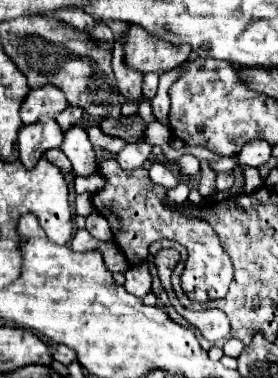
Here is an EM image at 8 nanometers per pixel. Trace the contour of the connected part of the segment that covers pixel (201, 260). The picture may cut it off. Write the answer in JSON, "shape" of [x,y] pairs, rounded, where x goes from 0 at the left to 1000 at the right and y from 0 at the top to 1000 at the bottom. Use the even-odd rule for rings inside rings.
{"shape":[[[381,423],[360,434],[360,455],[388,487],[367,508],[338,513],[331,540],[367,571],[381,571],[410,635],[453,672],[464,698],[482,704],[525,688],[547,643],[597,630],[622,632],[676,661],[651,725],[651,759],[673,783],[698,799],[806,788],[838,738],[838,701],[755,593],[734,593],[734,582],[676,582],[676,571],[647,571],[647,550],[669,550],[676,534],[662,545],[612,550],[597,540],[597,503],[561,497],[518,444],[439,450],[417,423]]]}

